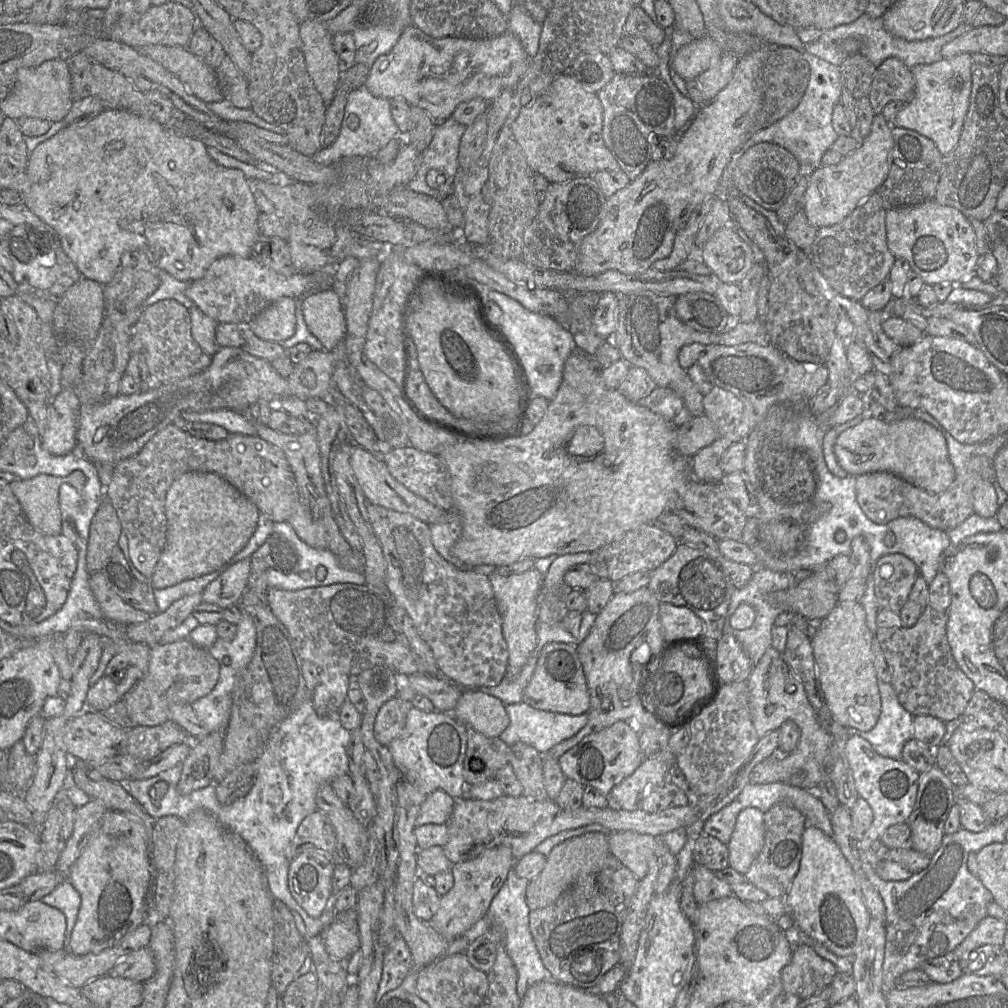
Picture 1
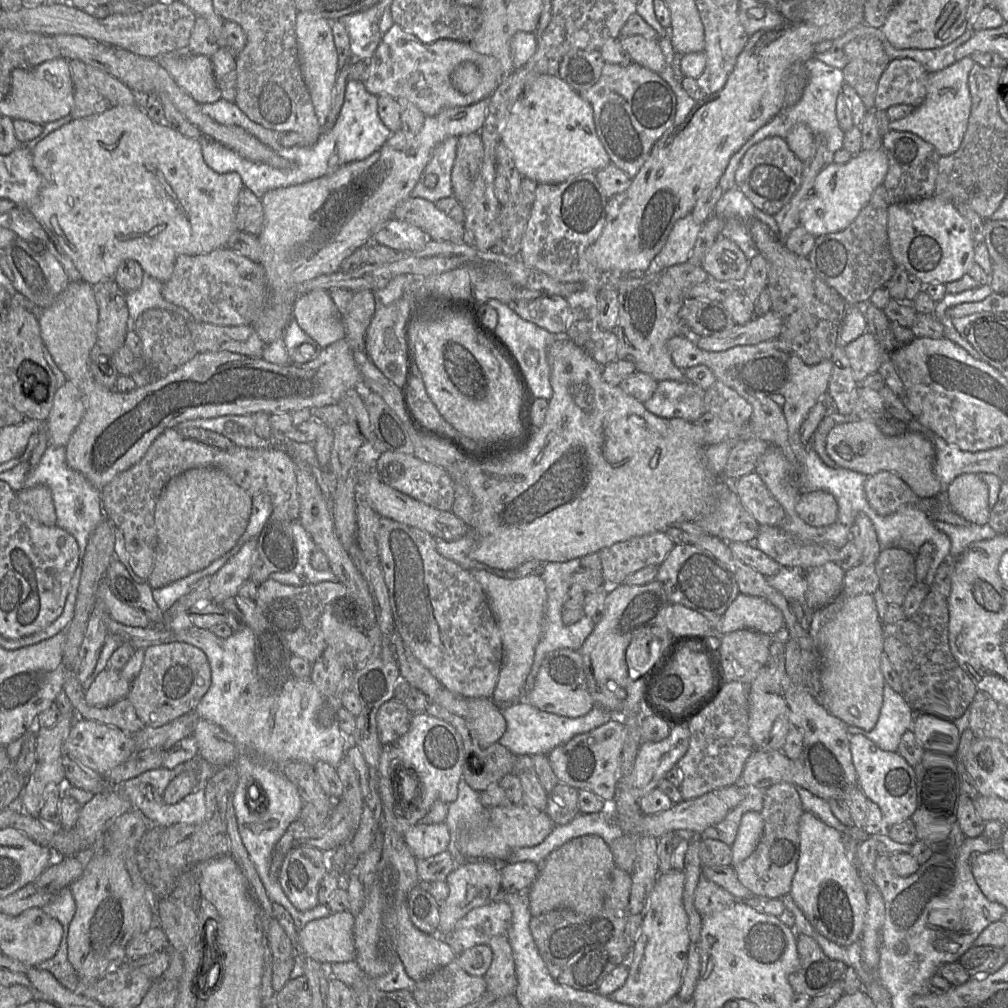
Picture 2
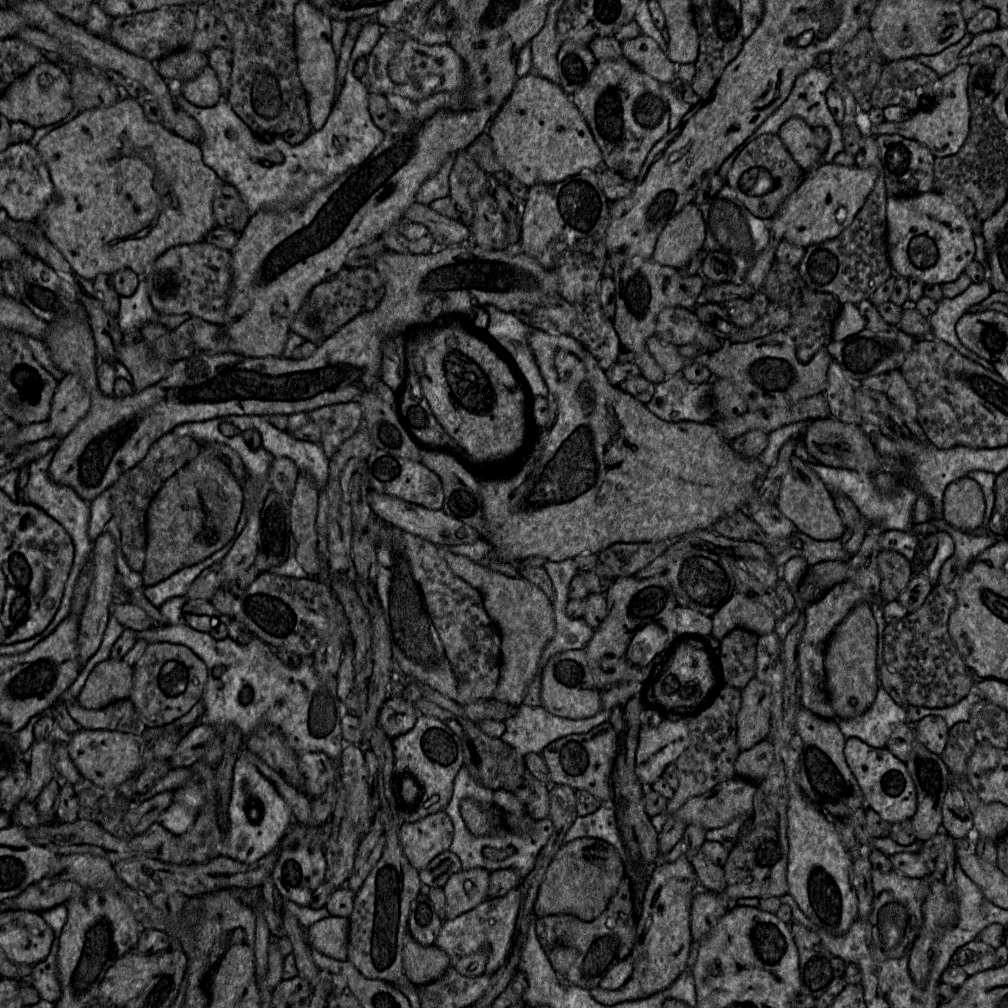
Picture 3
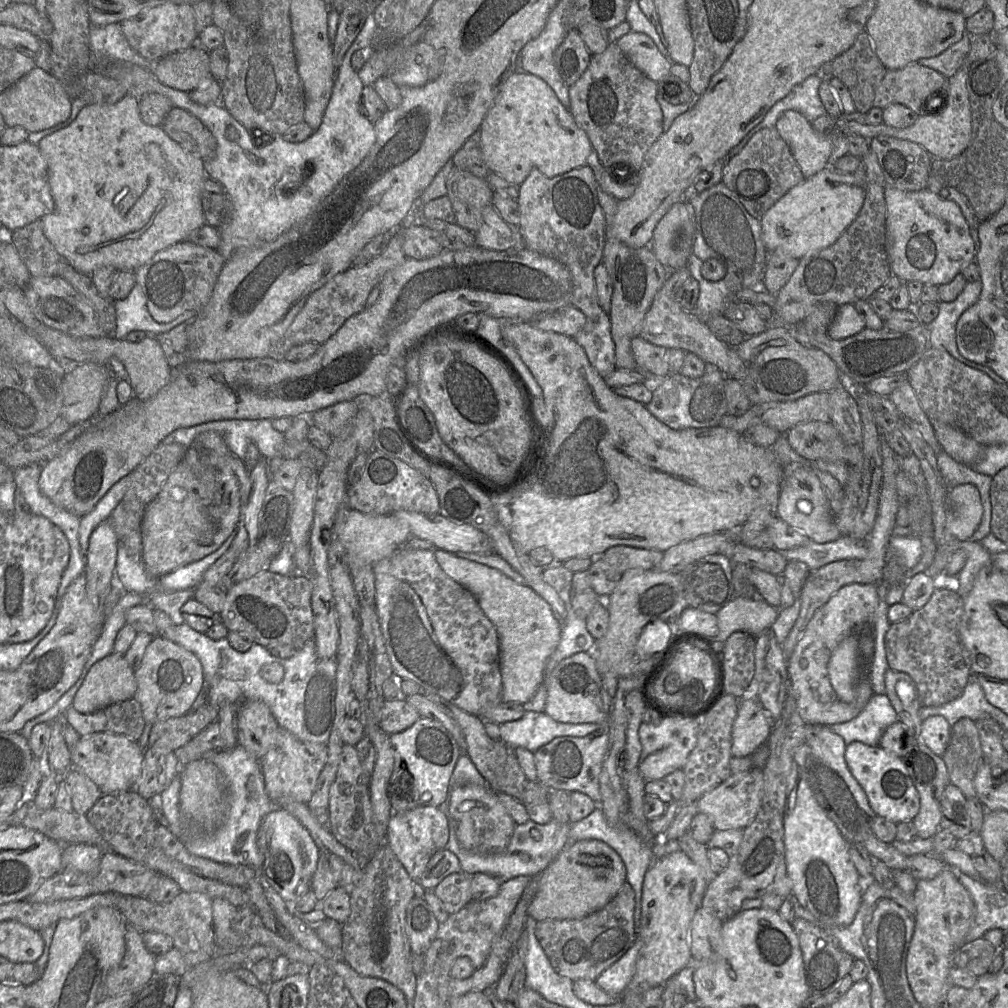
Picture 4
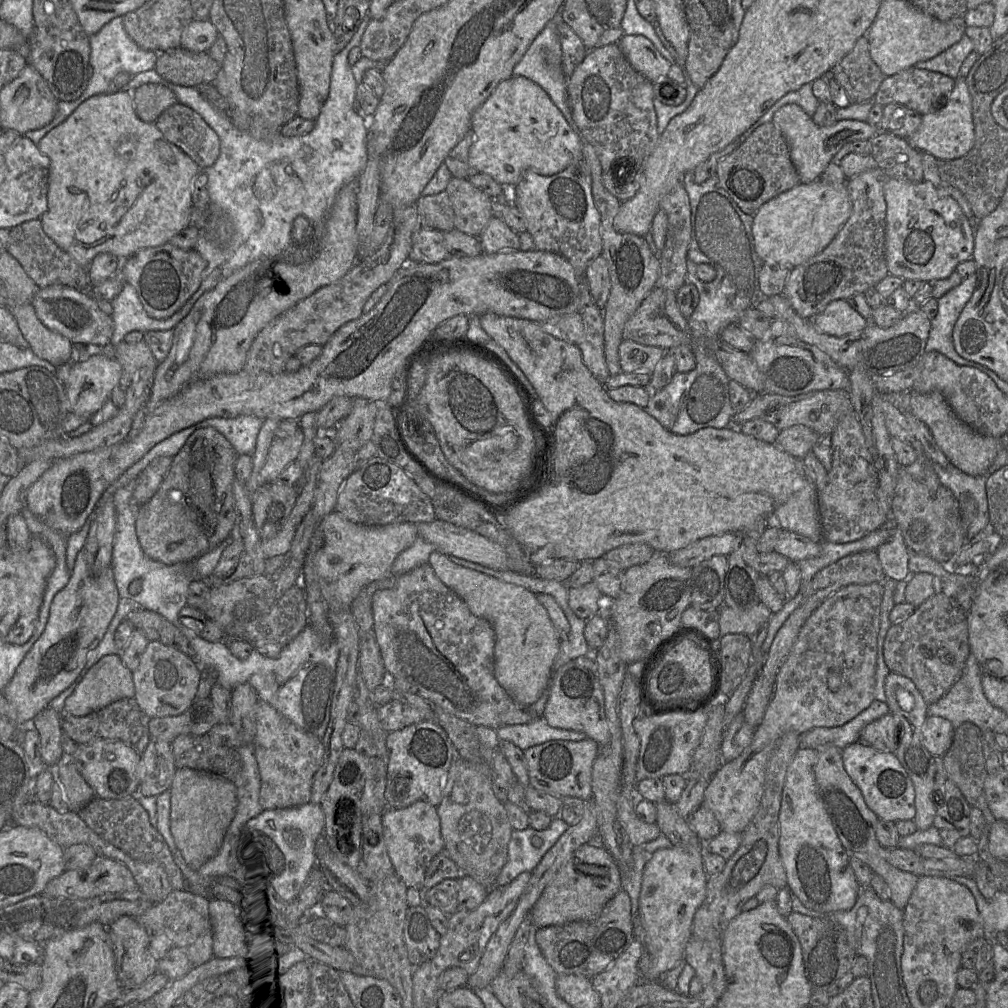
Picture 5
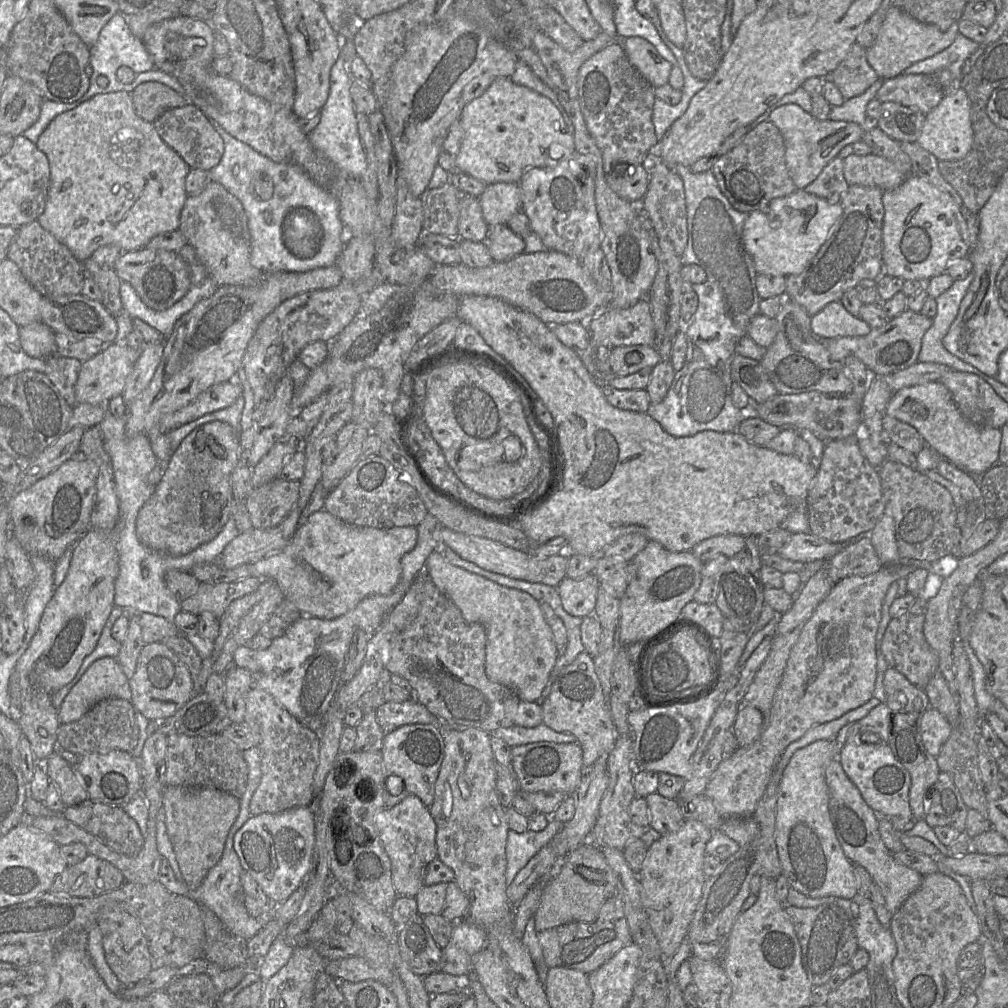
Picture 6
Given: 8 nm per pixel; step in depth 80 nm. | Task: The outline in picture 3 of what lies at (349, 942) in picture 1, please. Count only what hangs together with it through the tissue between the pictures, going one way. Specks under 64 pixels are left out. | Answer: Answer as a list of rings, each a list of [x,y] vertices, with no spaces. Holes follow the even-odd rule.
[[[329,916],[305,929],[309,946],[335,960],[347,960],[348,917]]]

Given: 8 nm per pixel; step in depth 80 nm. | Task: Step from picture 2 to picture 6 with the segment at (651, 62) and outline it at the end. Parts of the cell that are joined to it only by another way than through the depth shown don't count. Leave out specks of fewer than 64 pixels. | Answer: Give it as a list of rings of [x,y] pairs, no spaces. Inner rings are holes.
[[[628,37],[623,41],[630,63],[653,87],[668,83],[673,66],[649,41],[641,37]]]

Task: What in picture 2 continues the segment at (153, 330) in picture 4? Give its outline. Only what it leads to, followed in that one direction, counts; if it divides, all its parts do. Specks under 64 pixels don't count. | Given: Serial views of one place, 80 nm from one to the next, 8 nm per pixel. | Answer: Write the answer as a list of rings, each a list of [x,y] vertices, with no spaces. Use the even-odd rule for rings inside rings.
[[[145,274],[141,286],[134,292],[126,293],[125,302],[129,311],[130,329],[133,329],[133,324],[138,316],[151,308],[175,312],[187,321],[193,320],[186,309],[176,306],[163,298],[162,287],[162,281]]]

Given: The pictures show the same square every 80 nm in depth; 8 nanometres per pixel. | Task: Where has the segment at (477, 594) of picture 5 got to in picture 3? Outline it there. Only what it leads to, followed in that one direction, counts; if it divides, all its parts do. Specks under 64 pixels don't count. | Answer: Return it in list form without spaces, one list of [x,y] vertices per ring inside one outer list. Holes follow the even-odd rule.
[[[450,551],[443,558],[451,571],[478,590],[484,607],[501,635],[500,678],[494,699],[518,707],[533,681],[544,648],[555,634],[554,610],[545,593],[528,580],[511,578],[465,556]]]

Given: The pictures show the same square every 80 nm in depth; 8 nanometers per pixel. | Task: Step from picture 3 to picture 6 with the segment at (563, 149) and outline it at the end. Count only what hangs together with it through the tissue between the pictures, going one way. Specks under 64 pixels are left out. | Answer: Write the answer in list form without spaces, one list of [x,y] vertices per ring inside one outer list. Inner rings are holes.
[[[505,77],[496,78],[480,97],[475,98],[464,107],[461,116],[459,118],[459,122],[463,130],[463,137],[462,137],[459,153],[456,157],[456,169],[459,172],[468,174],[487,184],[506,182],[506,183],[517,183],[519,185],[520,180],[527,169],[533,167],[542,167],[550,163],[551,157],[549,156],[548,151],[552,144],[561,145],[564,148],[564,156],[567,154],[572,154],[574,151],[576,151],[574,146],[573,134],[570,134],[568,132],[568,128],[566,127],[566,124],[559,110],[556,109],[554,104],[547,97],[535,92],[534,90],[528,87],[514,83],[510,78],[505,78]]]

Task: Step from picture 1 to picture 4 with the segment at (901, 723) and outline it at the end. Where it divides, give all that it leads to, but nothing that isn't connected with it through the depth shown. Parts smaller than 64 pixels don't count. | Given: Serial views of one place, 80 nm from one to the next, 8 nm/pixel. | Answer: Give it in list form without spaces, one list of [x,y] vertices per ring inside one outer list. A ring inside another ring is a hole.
[[[873,694],[855,718],[828,727],[841,736],[846,745],[859,741],[866,745],[878,746],[885,729],[896,721],[897,713],[886,694]]]

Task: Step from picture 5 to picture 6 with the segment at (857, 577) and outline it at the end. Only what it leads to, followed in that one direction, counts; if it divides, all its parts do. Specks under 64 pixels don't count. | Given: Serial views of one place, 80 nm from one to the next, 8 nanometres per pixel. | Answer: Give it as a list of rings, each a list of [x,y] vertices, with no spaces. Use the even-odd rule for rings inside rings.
[[[869,536],[848,545],[826,563],[828,576],[834,585],[849,576],[874,574],[882,567]]]

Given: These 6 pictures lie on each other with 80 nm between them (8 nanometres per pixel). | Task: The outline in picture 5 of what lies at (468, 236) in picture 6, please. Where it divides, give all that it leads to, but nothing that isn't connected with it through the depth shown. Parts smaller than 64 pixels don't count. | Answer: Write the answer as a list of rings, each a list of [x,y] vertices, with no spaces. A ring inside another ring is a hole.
[[[452,177],[446,192],[454,210],[455,228],[478,237],[493,215],[494,198],[465,178]]]

